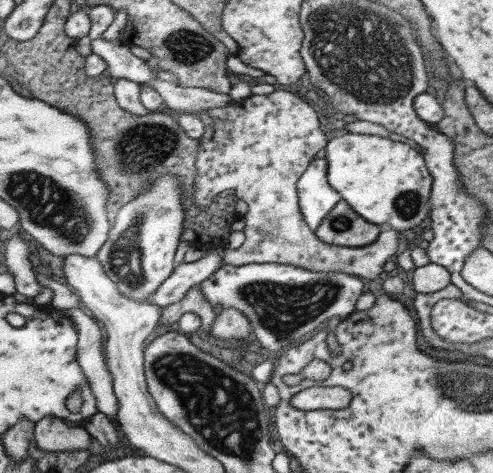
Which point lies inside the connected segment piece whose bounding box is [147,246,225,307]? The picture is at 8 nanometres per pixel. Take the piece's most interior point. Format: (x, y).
(188, 275)

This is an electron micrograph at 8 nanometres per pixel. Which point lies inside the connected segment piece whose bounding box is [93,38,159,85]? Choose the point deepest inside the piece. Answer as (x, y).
(122, 63)

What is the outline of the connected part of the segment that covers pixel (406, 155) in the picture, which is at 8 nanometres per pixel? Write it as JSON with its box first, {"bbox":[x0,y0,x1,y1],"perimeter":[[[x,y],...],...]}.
{"bbox":[324,133,432,232],"perimeter":[[[346,133],[331,139],[324,154],[328,162],[327,182],[340,194],[341,200],[351,202],[355,212],[363,216],[366,222],[381,227],[390,227],[400,232],[421,223],[430,211],[430,190],[432,176],[429,174],[423,155],[407,143],[391,141],[387,137],[357,133]]]}

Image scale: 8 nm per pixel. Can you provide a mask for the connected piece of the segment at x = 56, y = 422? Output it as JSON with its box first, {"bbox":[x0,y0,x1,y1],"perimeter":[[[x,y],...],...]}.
{"bbox":[34,418,91,452],"perimeter":[[[45,418],[37,424],[34,434],[38,448],[45,452],[91,448],[91,434],[83,426],[79,430],[79,426],[67,426],[65,420],[59,418]]]}

